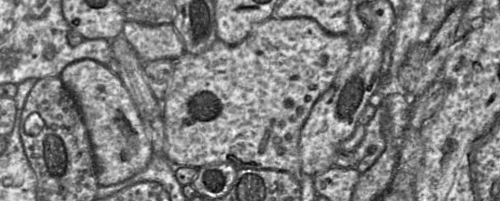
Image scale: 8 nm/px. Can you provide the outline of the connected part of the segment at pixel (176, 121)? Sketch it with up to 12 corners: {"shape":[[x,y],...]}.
{"shape":[[307,17],[174,62],[174,167],[302,175],[352,46]]}

